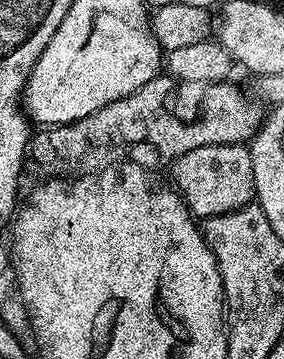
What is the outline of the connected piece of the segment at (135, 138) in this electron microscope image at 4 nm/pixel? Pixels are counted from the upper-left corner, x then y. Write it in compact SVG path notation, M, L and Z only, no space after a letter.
M170 75L154 77L145 87L133 91L125 99L117 99L101 111L89 115L85 119L77 119L68 125L57 125L36 132L31 138L29 157L43 169L71 169L79 165L91 153L94 145L148 145L156 149L163 157L174 159L185 155L185 151L193 151L193 147L205 147L213 143L233 143L241 145L250 142L259 132L265 120L264 110L258 100L246 97L237 86L225 81L178 81Z

